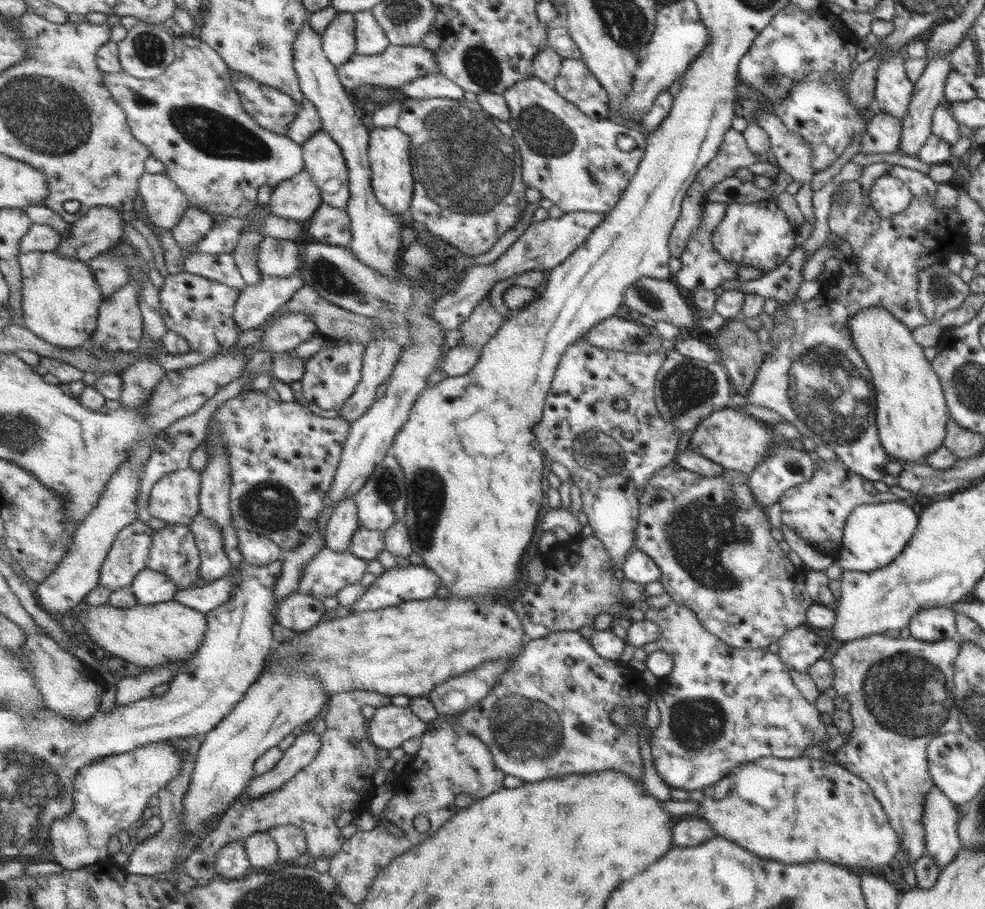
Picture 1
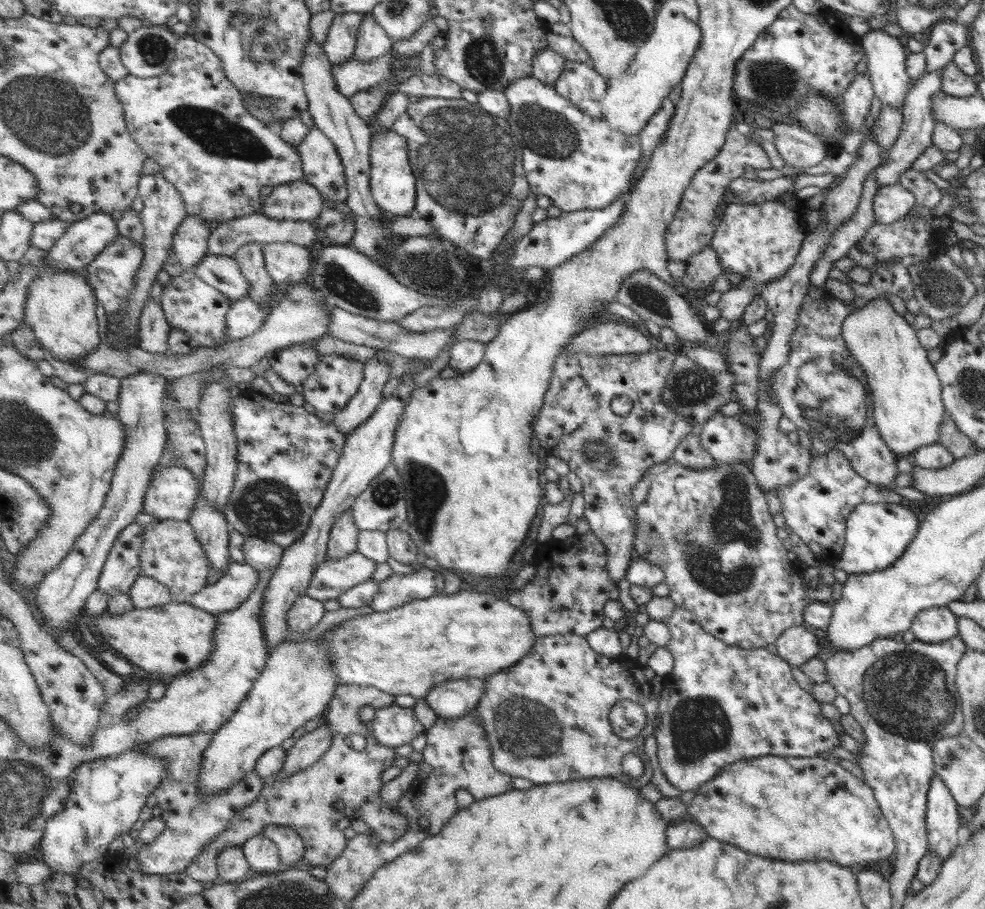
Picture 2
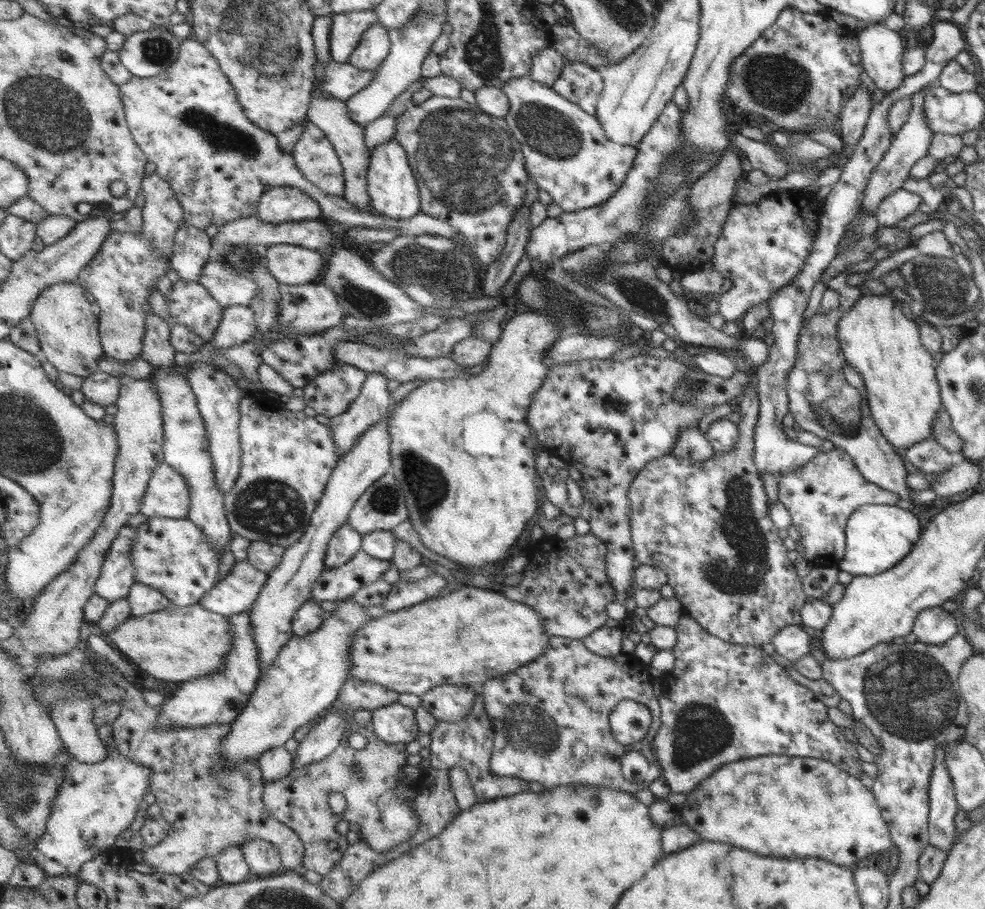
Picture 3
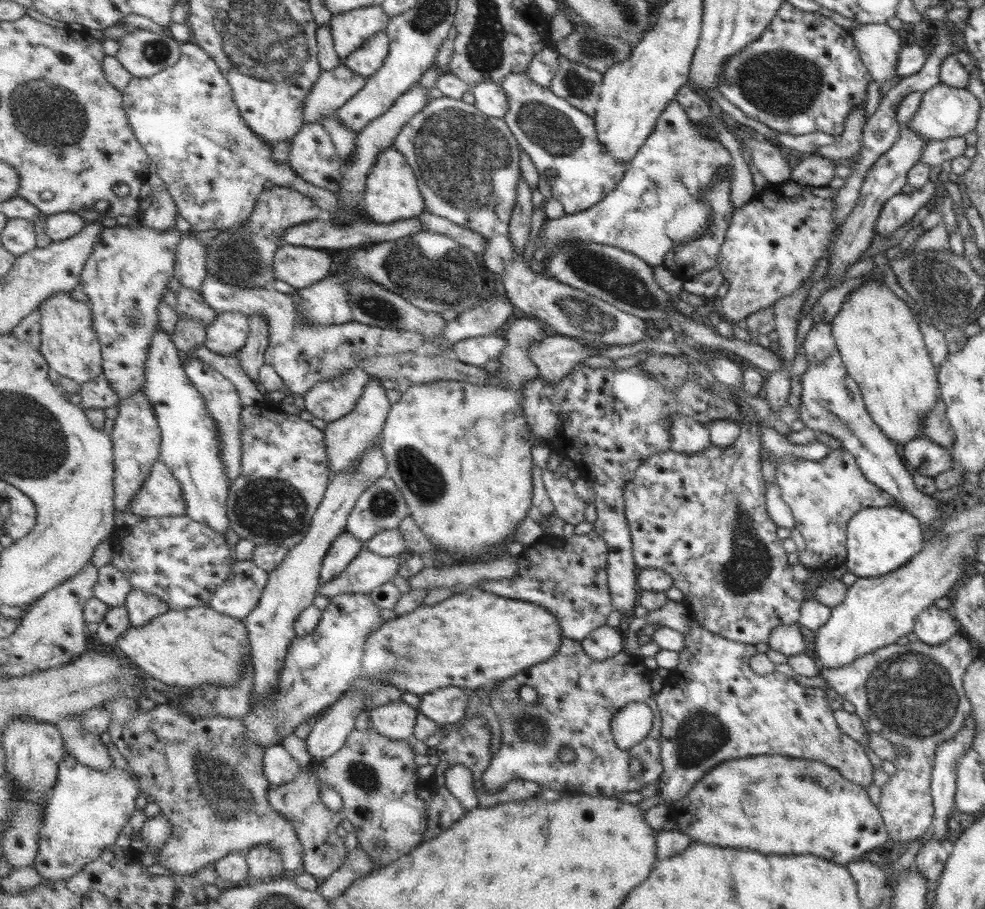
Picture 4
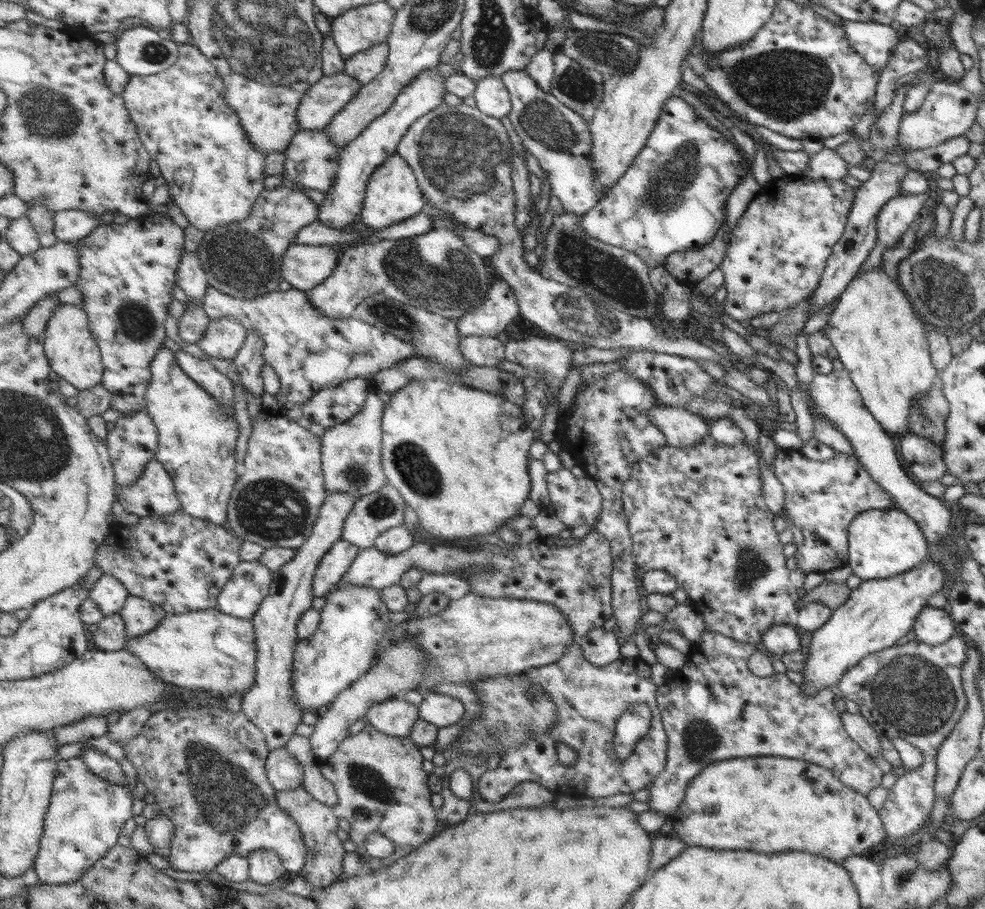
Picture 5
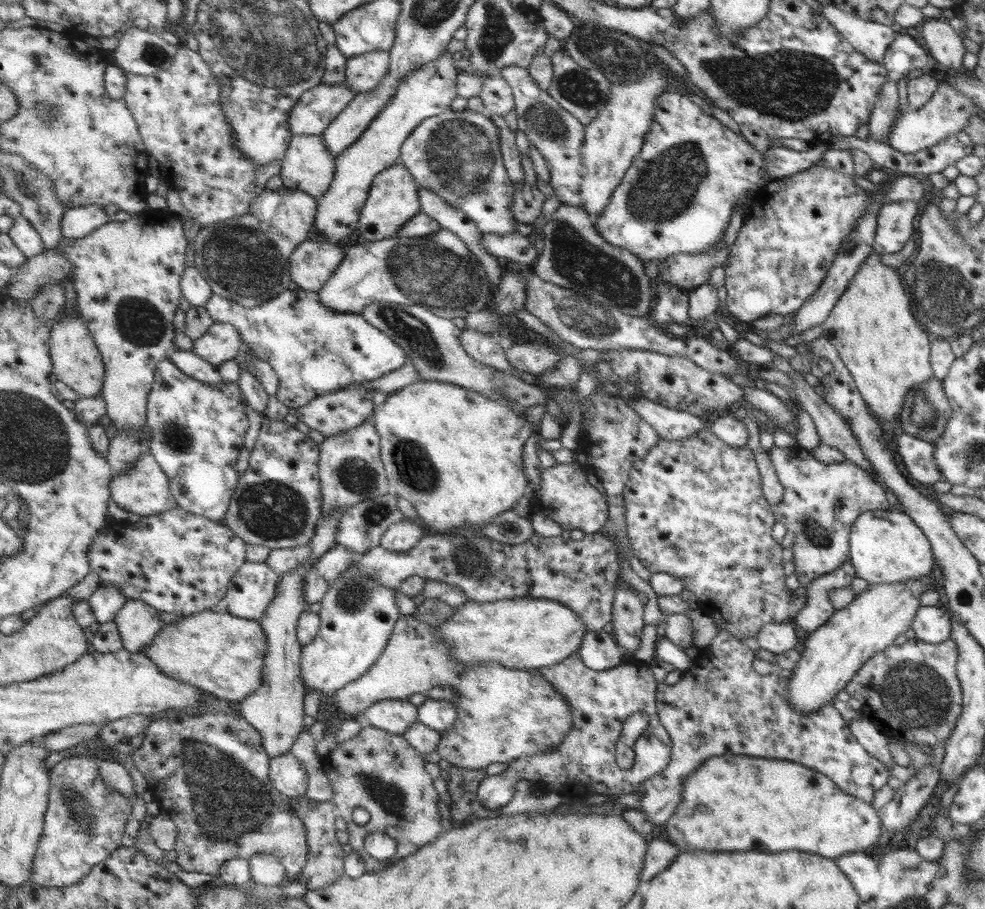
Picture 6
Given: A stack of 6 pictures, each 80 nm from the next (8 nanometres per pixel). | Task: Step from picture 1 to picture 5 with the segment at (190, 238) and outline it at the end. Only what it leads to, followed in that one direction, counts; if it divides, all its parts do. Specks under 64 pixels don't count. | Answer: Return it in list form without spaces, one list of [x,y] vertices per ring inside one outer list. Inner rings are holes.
[[[188,250],[182,258],[178,270],[178,286],[186,293],[188,298],[202,302],[210,288],[206,269],[201,264],[198,251]]]

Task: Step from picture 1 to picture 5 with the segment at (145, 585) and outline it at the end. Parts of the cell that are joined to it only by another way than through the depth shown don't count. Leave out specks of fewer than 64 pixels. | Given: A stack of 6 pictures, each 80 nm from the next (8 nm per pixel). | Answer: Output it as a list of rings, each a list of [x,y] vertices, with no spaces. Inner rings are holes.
[[[133,595],[127,599],[126,606],[119,614],[125,619],[128,639],[139,638],[155,630],[169,615],[161,605]]]

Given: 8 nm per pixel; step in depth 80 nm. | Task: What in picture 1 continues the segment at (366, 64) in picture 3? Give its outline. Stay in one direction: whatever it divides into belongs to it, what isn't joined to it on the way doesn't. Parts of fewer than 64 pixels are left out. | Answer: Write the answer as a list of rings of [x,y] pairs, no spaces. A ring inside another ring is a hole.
[[[372,11],[354,14],[356,22],[357,54],[375,56],[385,52],[390,40]]]

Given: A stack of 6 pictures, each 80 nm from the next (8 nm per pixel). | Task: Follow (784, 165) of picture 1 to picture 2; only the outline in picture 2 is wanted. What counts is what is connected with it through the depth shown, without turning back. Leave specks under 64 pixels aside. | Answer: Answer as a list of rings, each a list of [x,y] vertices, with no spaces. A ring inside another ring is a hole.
[[[777,122],[769,130],[773,132],[775,150],[787,166],[803,170],[819,164],[827,155],[827,149],[819,140],[795,124]]]

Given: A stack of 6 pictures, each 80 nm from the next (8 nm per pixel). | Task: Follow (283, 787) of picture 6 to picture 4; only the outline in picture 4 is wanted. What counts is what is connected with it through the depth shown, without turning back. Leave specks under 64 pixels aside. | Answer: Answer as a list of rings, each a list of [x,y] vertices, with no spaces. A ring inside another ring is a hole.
[[[282,744],[269,745],[264,752],[262,769],[271,786],[281,786],[291,782],[302,771],[300,762]]]

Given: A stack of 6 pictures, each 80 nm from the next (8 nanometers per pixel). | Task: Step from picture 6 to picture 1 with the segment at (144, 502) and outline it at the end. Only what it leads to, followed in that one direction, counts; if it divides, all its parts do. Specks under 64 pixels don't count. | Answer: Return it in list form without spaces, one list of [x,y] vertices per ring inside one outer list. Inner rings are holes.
[[[193,467],[171,471],[151,492],[149,513],[166,524],[190,526],[200,513],[202,473]]]

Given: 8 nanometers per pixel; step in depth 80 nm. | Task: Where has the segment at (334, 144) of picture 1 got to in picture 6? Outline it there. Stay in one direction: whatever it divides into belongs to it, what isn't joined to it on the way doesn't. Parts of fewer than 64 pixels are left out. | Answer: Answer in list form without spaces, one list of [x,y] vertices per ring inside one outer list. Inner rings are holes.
[[[300,135],[294,136],[285,158],[282,159],[283,168],[280,174],[283,186],[307,192],[316,198],[323,196],[330,190],[338,168],[337,156],[327,149],[323,136]]]

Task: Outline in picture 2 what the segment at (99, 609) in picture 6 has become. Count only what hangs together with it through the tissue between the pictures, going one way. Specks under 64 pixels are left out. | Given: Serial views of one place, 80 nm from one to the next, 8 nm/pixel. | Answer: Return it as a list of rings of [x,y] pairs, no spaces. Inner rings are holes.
[[[130,524],[119,535],[106,566],[102,570],[98,588],[110,596],[127,594],[142,574],[143,544],[147,542],[146,528]]]

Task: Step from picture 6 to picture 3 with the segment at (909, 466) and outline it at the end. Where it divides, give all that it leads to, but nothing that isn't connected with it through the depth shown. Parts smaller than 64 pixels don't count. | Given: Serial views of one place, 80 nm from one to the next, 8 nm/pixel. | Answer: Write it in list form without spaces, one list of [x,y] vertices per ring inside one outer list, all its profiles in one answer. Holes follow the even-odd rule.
[[[933,438],[920,440],[901,452],[903,459],[923,473],[937,473],[949,470],[962,461],[962,455],[945,450]]]

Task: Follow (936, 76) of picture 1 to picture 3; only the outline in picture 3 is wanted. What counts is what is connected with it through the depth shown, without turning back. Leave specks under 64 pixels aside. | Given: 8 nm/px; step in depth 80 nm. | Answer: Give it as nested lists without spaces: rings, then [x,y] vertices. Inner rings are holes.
[[[929,87],[922,88],[919,92],[912,94],[910,101],[912,104],[910,114],[908,114],[905,124],[901,125],[899,131],[894,134],[887,151],[883,154],[882,160],[873,167],[869,178],[867,179],[863,198],[860,202],[860,208],[866,210],[866,212],[873,212],[877,208],[877,205],[891,193],[901,188],[903,181],[908,177],[910,168],[914,165],[916,160],[923,158],[927,155],[928,147],[931,143],[931,131],[925,126],[922,117],[922,104],[925,96],[925,91]]]

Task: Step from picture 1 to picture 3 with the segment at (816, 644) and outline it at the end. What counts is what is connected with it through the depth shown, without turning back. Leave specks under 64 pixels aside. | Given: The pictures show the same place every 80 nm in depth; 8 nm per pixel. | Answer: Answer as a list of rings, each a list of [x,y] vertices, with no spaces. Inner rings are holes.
[[[790,625],[780,628],[770,643],[775,652],[791,662],[796,661],[803,655],[809,654],[810,637],[799,625]]]

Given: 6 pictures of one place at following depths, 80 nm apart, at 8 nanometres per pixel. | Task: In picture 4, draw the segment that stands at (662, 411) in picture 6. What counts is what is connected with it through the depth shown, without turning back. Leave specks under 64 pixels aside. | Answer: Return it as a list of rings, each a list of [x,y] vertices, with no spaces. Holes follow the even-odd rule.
[[[675,415],[671,423],[671,450],[693,454],[711,447],[706,425],[685,415]]]

